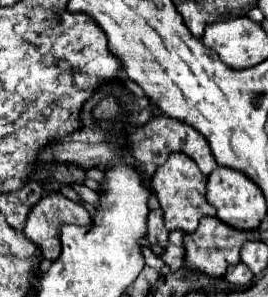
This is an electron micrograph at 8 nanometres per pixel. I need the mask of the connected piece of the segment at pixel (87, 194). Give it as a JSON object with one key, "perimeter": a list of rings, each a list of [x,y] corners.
{"perimeter":[[[73,183],[71,187],[75,189],[75,193],[79,193],[79,197],[81,197],[83,201],[87,201],[89,205],[97,205],[97,193],[95,193],[93,189],[89,189],[89,187],[85,187],[85,185],[79,185],[79,183]]]}

